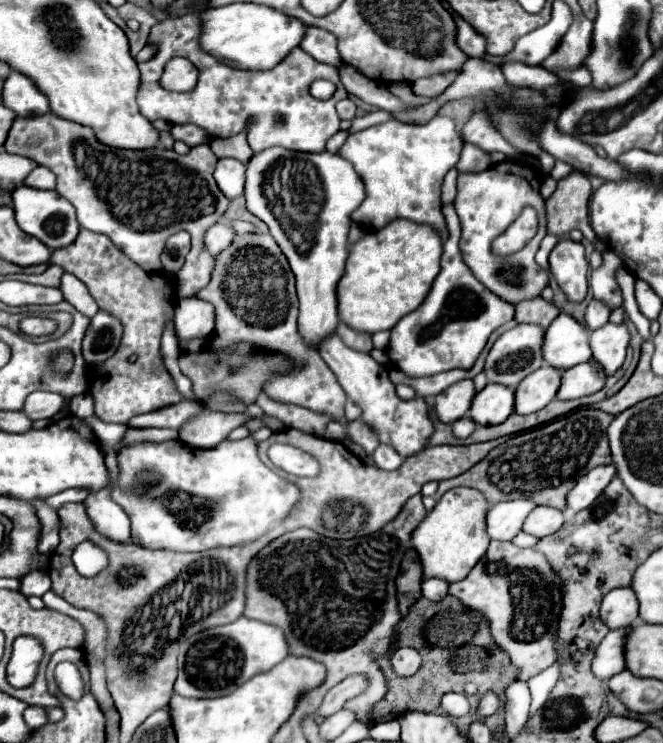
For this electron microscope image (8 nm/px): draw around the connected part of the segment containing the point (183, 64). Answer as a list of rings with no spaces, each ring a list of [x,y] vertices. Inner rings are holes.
[[[172,58],[166,64],[164,74],[160,78],[160,86],[164,90],[174,92],[190,91],[196,86],[196,82],[198,82],[198,70],[186,58]]]

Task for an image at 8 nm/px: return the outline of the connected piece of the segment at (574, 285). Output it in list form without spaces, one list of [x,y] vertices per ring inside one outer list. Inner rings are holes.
[[[562,238],[550,254],[550,272],[570,302],[582,302],[588,292],[588,260],[584,246]]]

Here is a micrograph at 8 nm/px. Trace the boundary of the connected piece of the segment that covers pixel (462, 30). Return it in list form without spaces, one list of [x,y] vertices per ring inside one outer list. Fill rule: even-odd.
[[[456,13],[456,43],[469,57],[481,58],[486,51],[486,40]]]

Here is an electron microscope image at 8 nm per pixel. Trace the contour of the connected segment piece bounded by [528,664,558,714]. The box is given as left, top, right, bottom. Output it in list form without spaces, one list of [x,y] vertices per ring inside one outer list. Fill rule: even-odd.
[[[558,664],[550,666],[548,670],[536,674],[534,678],[528,680],[528,688],[530,688],[530,694],[532,694],[532,706],[530,706],[532,714],[536,710],[540,710],[544,706],[544,702],[548,700],[548,694],[554,688],[556,678],[558,678]]]

